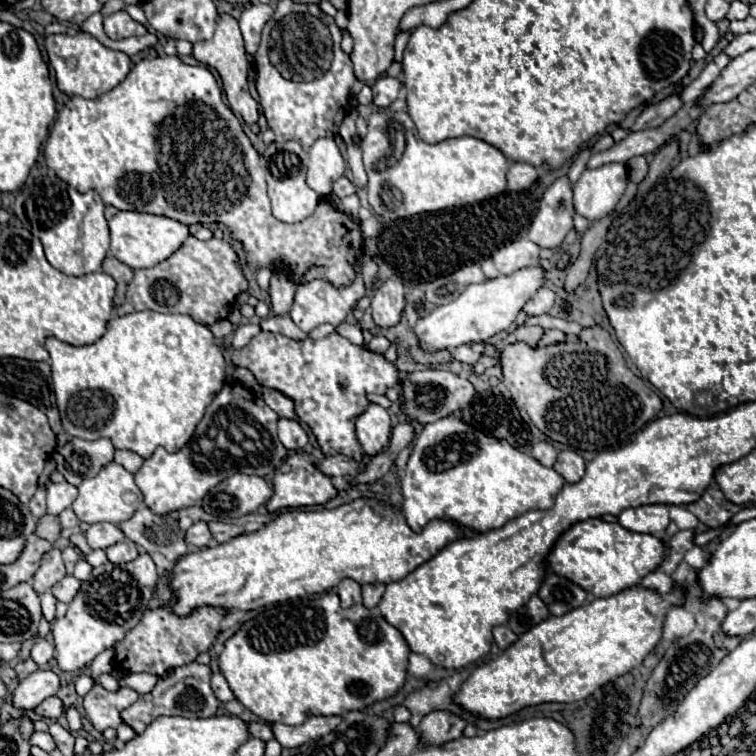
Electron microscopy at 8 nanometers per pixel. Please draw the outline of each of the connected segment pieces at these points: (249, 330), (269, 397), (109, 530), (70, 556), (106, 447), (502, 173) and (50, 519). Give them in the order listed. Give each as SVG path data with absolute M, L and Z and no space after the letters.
M254 324L239 326L233 335L232 346L235 349L240 349L246 346L251 338L261 331L260 326Z
M264 389L264 391L262 391L262 399L264 399L266 405L268 405L272 411L276 411L280 417L284 417L284 419L296 419L294 403L292 403L286 395L282 395L282 393L274 391L274 389Z
M94 523L88 527L84 537L90 549L108 549L110 545L126 539L122 537L122 531L114 523Z
M64 549L62 551L62 559L64 559L64 563L66 563L66 571L72 575L74 573L74 567L76 567L76 563L80 561L80 557L78 557L78 551L76 549Z
M72 439L70 441L78 451L82 451L88 459L90 459L90 467L88 467L88 477L92 477L94 473L98 473L98 469L104 463L112 461L112 453L114 453L114 445L106 439L98 439L98 441L82 441L82 439Z
M350 109L344 123L340 125L340 137L344 139L346 145L352 145L356 141L362 145L364 169L368 173L368 201L380 217L404 219L418 213L440 211L446 207L464 207L468 203L490 199L506 189L506 171L510 163L496 147L474 137L446 139L436 145L424 143L422 139L414 135L414 123L406 111L392 111L392 109L374 111L368 119L368 133L362 139L358 139L356 127L352 121L352 109Z
M44 515L44 517L38 521L38 527L36 527L36 535L42 537L42 539L48 539L48 541L52 541L52 543L60 537L60 531L62 531L60 521L58 521L58 517L54 517L54 515Z

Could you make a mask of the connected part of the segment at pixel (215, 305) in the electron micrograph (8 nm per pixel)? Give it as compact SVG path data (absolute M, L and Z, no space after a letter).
M190 235L184 245L166 261L152 269L134 271L134 279L126 291L126 301L116 307L116 313L128 315L148 307L160 313L184 313L190 315L196 323L210 327L212 323L228 317L236 295L246 289L248 281L242 273L238 253L230 243L216 237L210 241L198 241Z

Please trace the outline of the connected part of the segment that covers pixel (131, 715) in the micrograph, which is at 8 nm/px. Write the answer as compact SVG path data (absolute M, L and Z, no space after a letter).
M196 661L172 669L166 677L160 677L154 691L148 695L140 695L140 699L122 711L124 723L128 723L136 733L142 733L156 717L160 715L178 715L178 717L214 717L220 701L210 689L212 671L208 665L200 665Z

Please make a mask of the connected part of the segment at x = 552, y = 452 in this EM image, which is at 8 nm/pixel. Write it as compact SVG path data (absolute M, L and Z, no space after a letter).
M540 441L534 445L532 449L532 457L538 459L544 467L552 467L556 463L556 457L558 457L558 451L548 443L548 441Z

